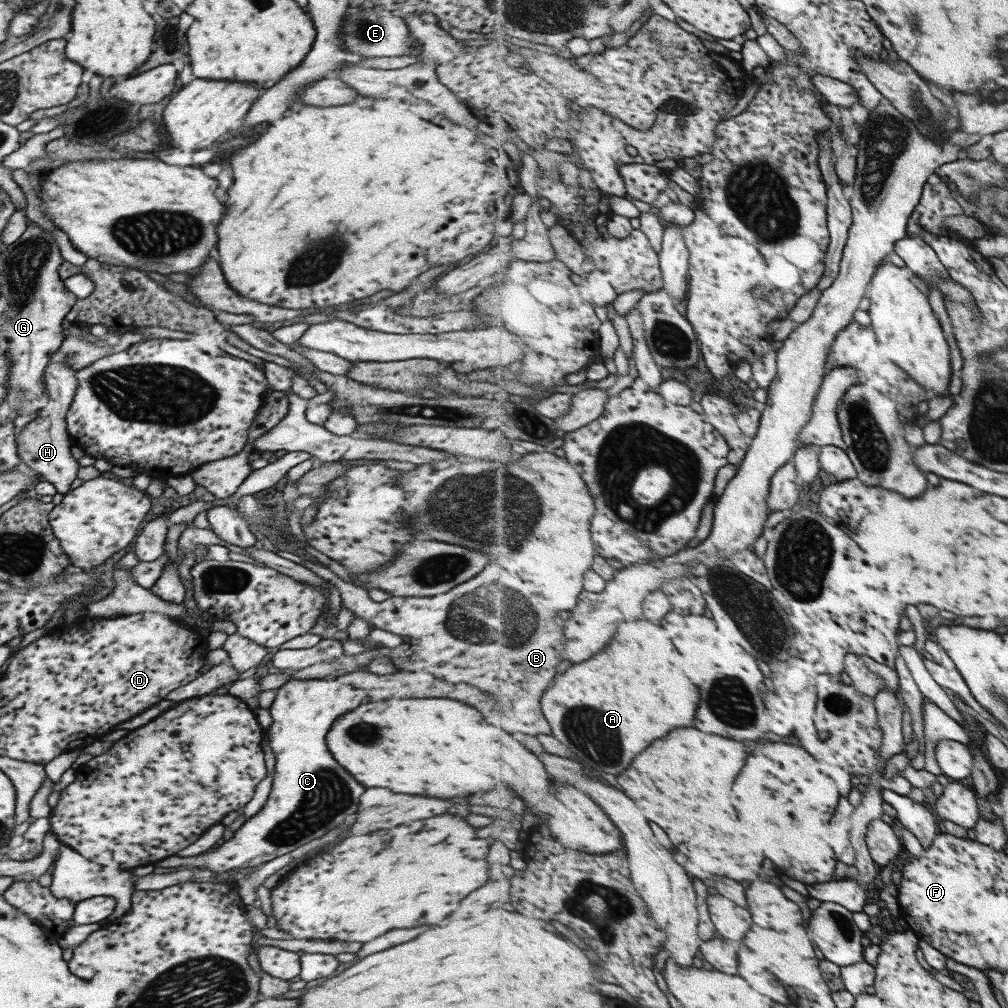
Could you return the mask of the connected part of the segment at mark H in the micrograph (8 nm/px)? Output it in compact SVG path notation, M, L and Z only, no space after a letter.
M59 350L53 354L54 358L44 368L42 380L45 390L45 405L41 408L40 414L30 423L15 431L16 453L21 464L33 469L40 480L51 483L56 492L67 494L70 491L69 484L76 478L79 464L69 453L72 445L71 439L66 430L64 416L70 402L72 401L77 379L76 370L68 364L63 364Z

